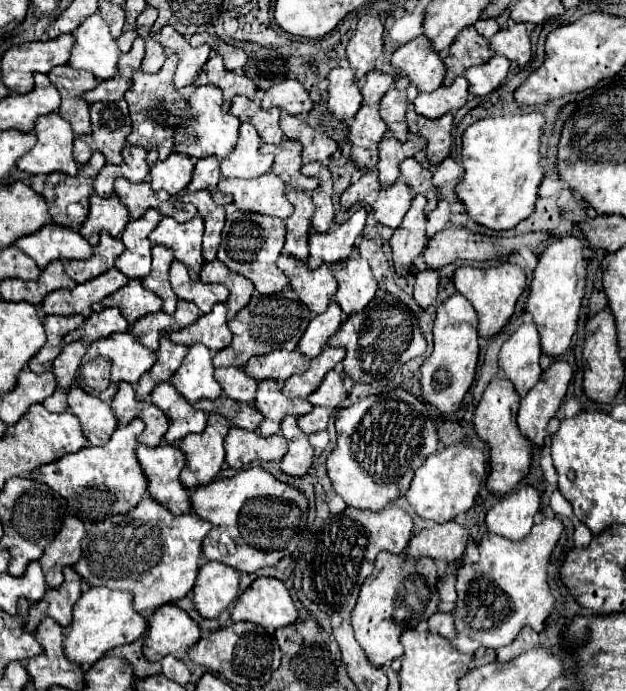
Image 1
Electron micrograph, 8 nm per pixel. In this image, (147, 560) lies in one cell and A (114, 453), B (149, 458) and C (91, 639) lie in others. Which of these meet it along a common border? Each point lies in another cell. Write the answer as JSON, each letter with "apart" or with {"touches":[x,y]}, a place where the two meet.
{"A":{"touches":[118,514]},"B":{"touches":[164,505]},"C":{"touches":[124,590]}}

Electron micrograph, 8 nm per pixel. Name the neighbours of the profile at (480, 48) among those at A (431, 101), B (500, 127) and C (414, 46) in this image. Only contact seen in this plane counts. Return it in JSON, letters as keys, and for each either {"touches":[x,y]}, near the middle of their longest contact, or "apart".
{"A":{"touches":[453,81]},"B":"apart","C":{"touches":[444,67]}}

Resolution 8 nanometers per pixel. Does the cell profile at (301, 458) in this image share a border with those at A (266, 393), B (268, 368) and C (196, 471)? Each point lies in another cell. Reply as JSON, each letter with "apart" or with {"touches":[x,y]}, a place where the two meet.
{"A":{"touches":[284,417]},"B":"apart","C":"apart"}

